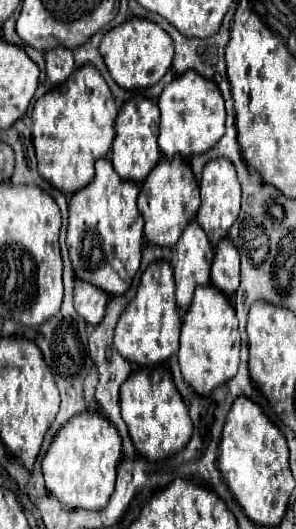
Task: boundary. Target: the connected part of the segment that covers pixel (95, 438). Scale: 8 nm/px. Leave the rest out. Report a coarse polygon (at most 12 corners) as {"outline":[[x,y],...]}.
{"outline":[[96,411],[74,415],[44,455],[46,489],[102,509],[122,441]]}

